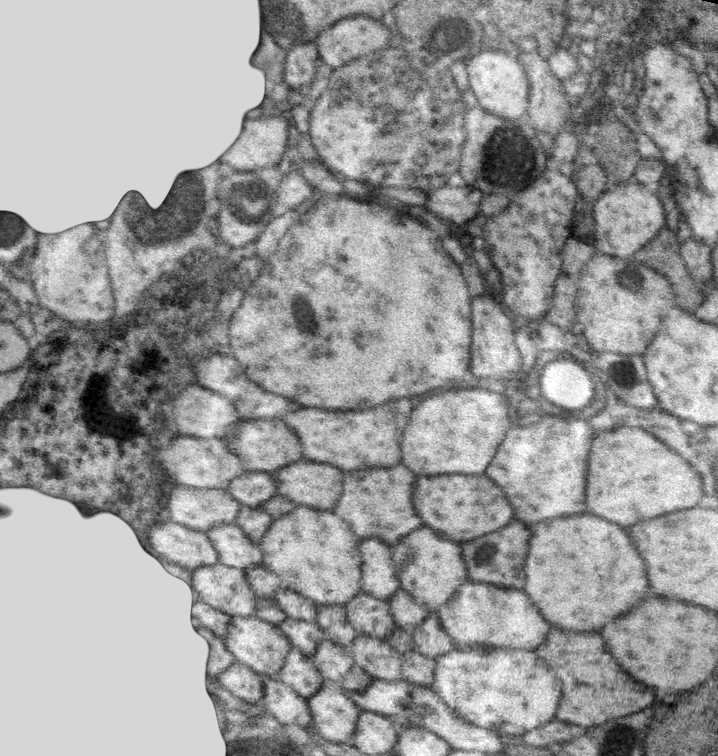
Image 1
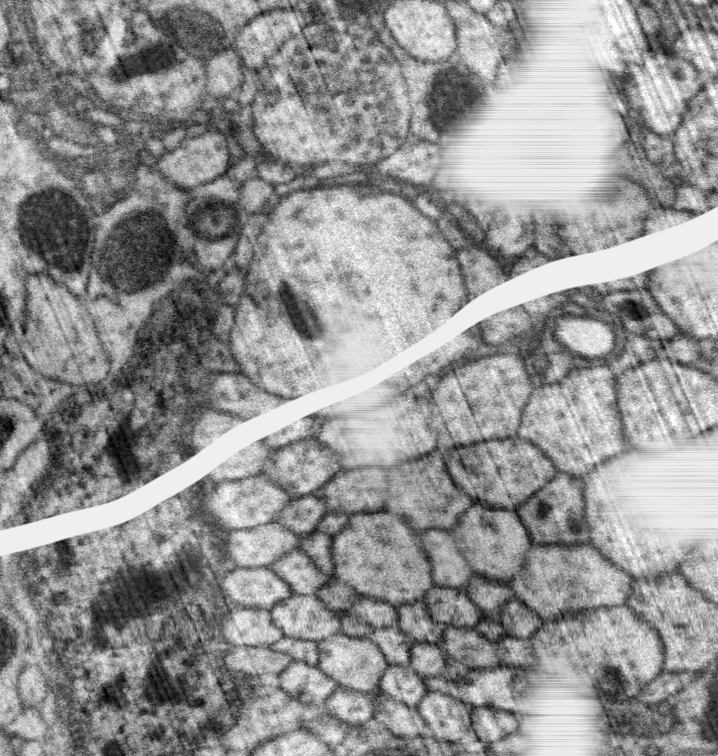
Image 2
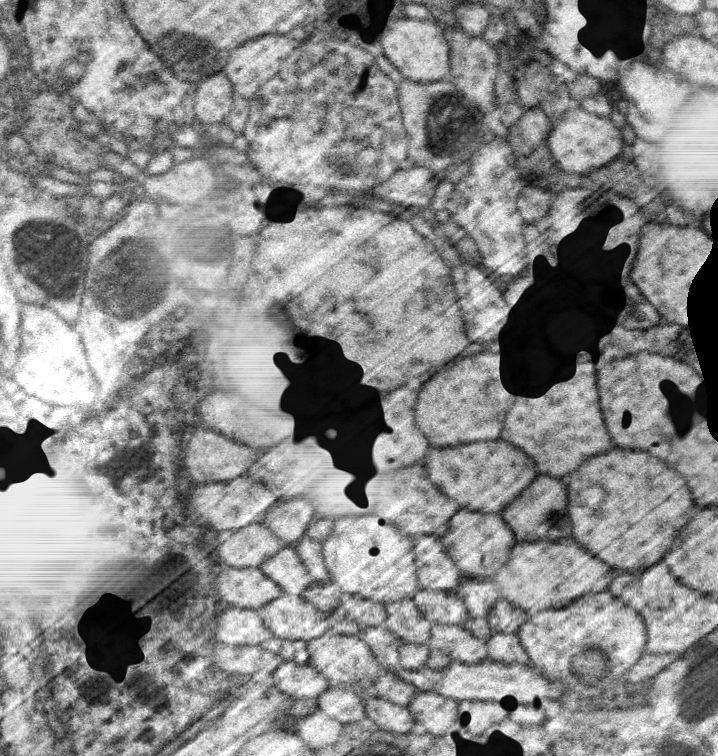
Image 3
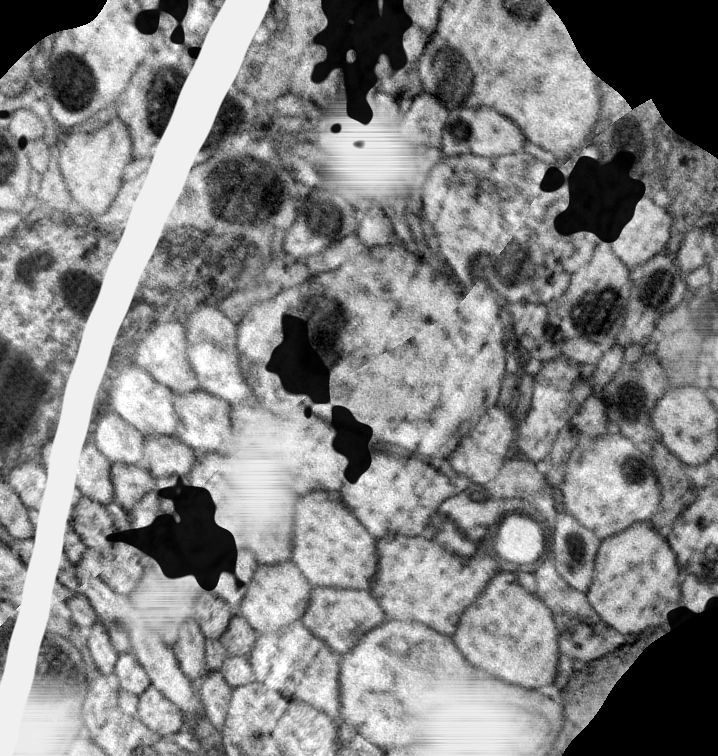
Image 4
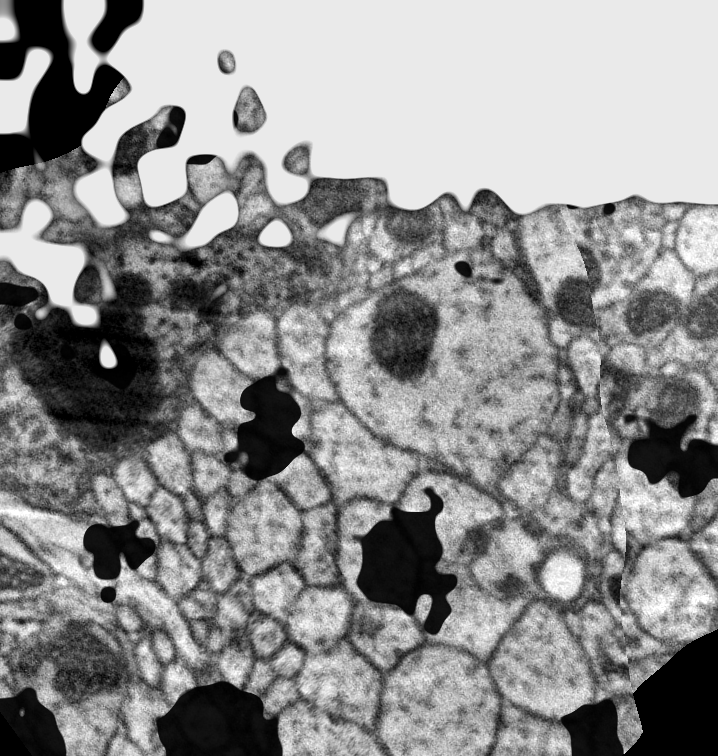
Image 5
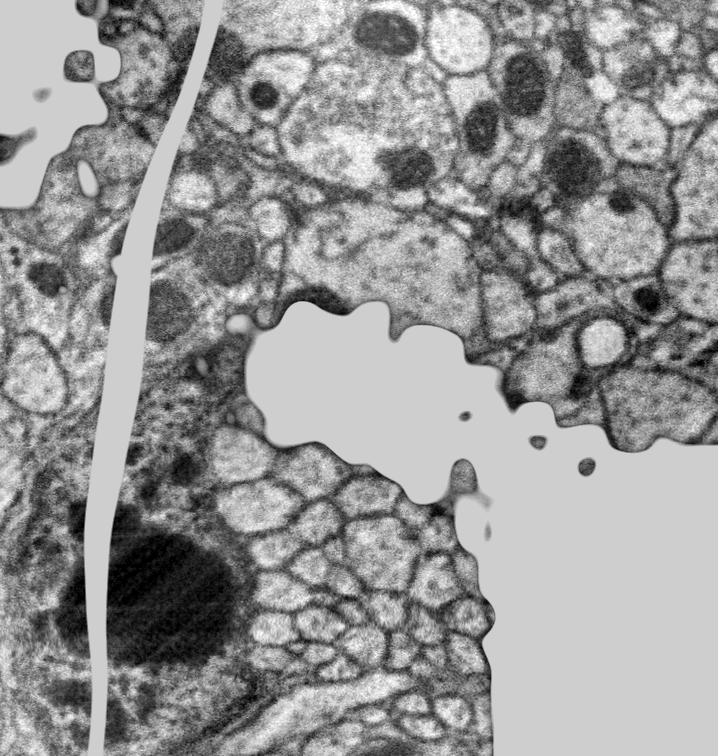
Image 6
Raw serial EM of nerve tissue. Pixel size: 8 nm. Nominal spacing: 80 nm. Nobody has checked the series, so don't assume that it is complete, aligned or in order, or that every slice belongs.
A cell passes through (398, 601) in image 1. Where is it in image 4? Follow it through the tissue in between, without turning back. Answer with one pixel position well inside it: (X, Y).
(240, 639)

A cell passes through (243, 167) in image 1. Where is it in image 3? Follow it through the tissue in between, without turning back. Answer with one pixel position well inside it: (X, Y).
(187, 182)

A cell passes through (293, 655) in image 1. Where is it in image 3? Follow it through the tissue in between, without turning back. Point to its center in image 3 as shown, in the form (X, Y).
(387, 685)

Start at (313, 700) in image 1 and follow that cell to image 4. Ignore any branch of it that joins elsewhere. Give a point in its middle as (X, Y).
(130, 677)

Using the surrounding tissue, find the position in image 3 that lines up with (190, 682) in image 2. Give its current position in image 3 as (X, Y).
(177, 682)

